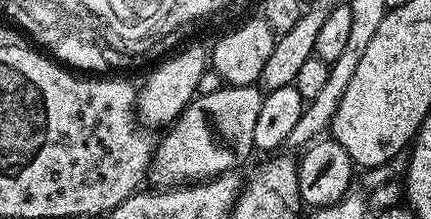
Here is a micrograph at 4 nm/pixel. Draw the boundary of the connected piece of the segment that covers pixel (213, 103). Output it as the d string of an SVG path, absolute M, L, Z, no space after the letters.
M225 86L221 90L213 90L213 94L196 95L187 105L185 111L170 125L167 137L160 139L151 158L149 180L156 189L166 190L178 188L185 184L198 184L214 180L216 176L231 174L238 164L243 164L256 151L253 142L253 129L257 123L257 113L261 110L264 93L258 87L233 88Z

